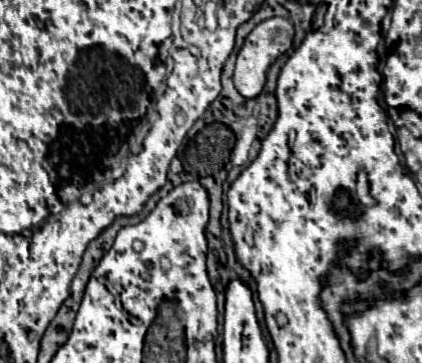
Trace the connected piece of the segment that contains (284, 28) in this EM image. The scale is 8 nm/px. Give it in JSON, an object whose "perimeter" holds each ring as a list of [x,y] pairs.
{"perimeter":[[[272,17],[272,19],[266,19],[262,23],[258,23],[250,35],[246,37],[242,49],[238,51],[238,57],[236,57],[236,67],[234,67],[234,85],[238,89],[238,93],[246,99],[254,99],[260,95],[264,83],[266,83],[266,73],[270,69],[270,65],[284,53],[292,47],[292,39],[294,39],[294,27],[292,27],[292,21],[290,19],[284,19],[284,17]]]}

